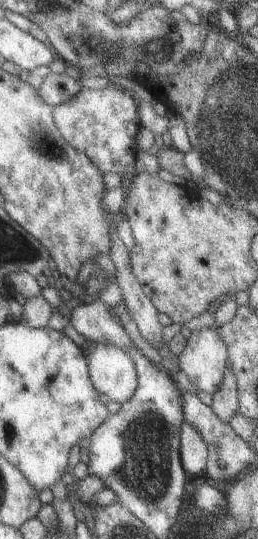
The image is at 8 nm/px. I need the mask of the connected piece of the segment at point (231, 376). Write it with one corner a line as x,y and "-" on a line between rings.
230,365
225,368
224,378
220,386
207,399
214,414
221,422
229,424
232,415
237,412
239,405
239,394
237,389
237,378

